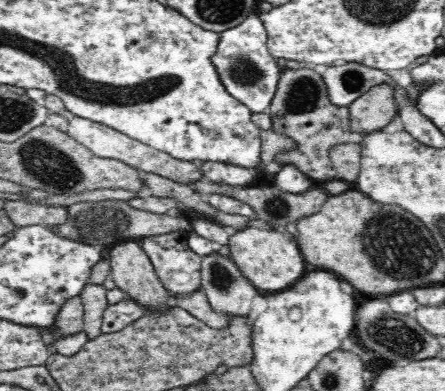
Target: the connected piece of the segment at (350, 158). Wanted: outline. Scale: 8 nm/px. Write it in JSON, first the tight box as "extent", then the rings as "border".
{"extent":[329,143,361,183],"border":[[[358,143],[334,145],[329,158],[335,169],[334,177],[355,183],[361,168],[361,148]]]}

